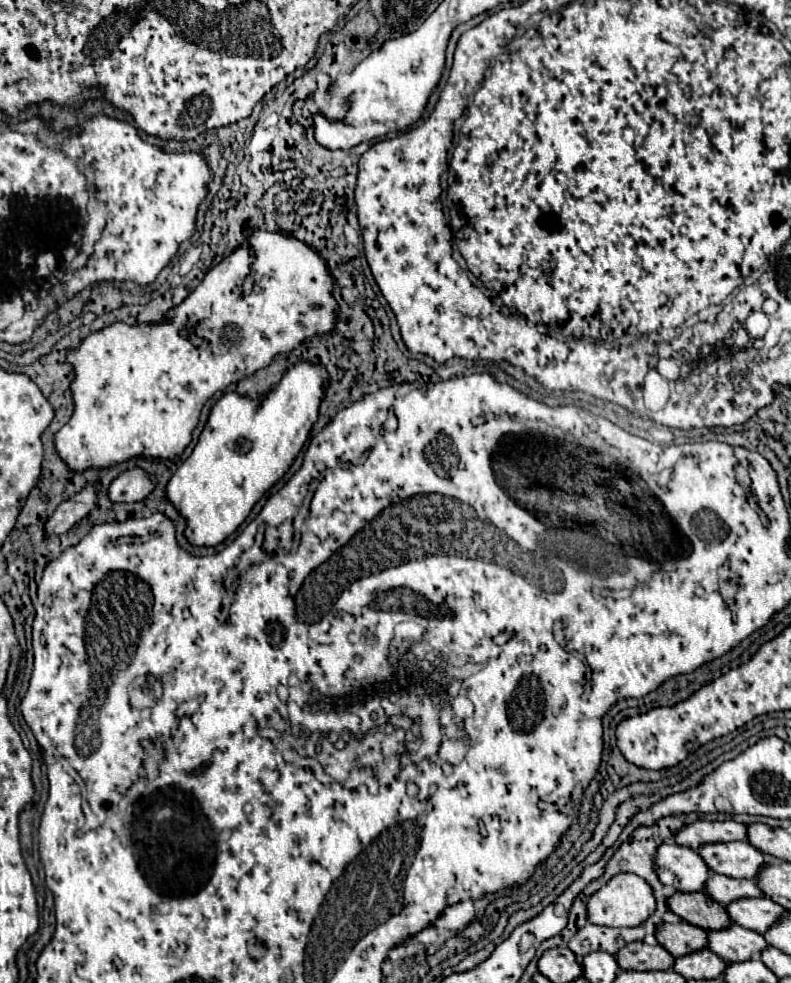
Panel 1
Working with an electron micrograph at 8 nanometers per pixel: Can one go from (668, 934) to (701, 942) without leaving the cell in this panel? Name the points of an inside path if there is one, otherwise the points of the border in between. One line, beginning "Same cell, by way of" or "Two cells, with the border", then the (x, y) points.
Same cell, by way of (690, 935)

